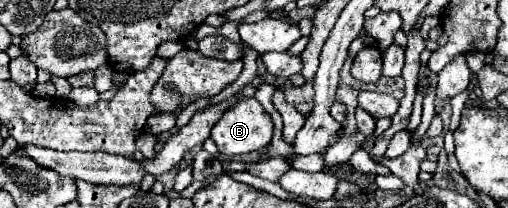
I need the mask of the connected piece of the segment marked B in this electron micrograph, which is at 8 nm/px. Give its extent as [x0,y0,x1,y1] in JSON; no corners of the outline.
[211,96,273,156]

